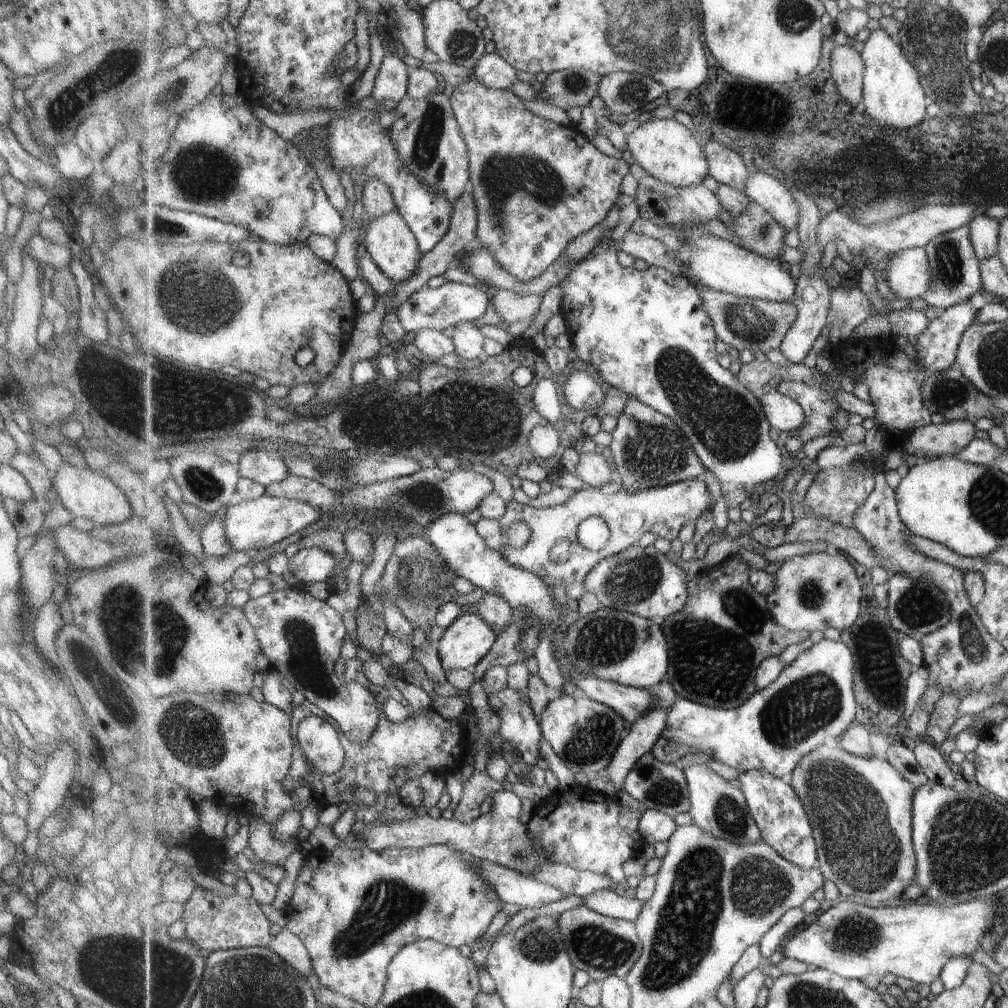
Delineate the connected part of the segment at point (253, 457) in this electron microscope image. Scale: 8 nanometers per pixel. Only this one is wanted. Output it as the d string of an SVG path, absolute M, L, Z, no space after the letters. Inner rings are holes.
M251 448L239 458L241 477L268 487L290 475L289 467L283 459L273 458L265 449Z

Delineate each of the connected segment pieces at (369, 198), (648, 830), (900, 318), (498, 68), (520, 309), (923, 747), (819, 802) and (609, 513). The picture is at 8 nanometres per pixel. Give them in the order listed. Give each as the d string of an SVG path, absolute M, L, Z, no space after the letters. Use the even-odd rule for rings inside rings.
M372 179L364 186L362 204L368 219L377 218L396 210L391 189L379 179Z
M646 809L640 820L640 833L645 844L659 844L668 841L677 830L677 822L672 816L655 809Z
M909 306L886 314L892 337L919 336L932 321L931 311L915 311Z
M497 52L485 53L472 70L484 85L492 89L510 89L519 80L518 70Z
M503 289L492 293L491 302L495 312L510 326L517 321L530 322L540 311L544 296L545 294L521 295Z
M925 741L914 748L918 761L931 781L951 789L957 779L959 780L959 776L951 770L949 762L945 760L945 754L941 754L931 745L930 741Z
M829 746L817 747L808 755L805 755L794 770L790 782L796 788L797 794L800 796L812 820L815 840L819 847L819 868L826 880L833 881L839 887L840 893L844 899L861 900L872 905L888 904L899 901L899 896L903 896L903 890L905 890L907 886L911 886L913 882L916 882L918 873L916 867L916 850L912 835L913 797L915 796L917 787L912 782L909 782L909 780L907 780L886 758L881 758L881 756L864 757L861 755L854 755L853 753L847 752L845 749L835 750L835 748L829 748Z
M695 479L634 493L625 489L610 491L585 486L577 490L568 501L546 509L531 508L511 500L506 504L506 513L499 520L501 526L506 532L510 524L525 521L532 530L532 535L526 547L516 549L507 544L501 552L510 564L536 574L551 588L559 584L564 585L567 598L578 601L586 592L584 582L587 575L605 557L620 553L639 542L645 532L651 532L669 541L675 540L681 529L688 522L696 521L711 503L712 496L705 483ZM591 517L606 520L611 531L608 545L599 552L585 548L577 538L579 525Z

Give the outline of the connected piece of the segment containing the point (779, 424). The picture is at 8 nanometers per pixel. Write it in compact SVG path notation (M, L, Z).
M771 388L760 398L760 401L775 434L783 430L793 431L805 422L806 414L799 402L781 394L778 388Z

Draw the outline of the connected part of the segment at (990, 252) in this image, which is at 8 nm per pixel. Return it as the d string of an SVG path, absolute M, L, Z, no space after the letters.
M977 215L969 224L970 237L980 261L990 259L1000 252L1000 221Z

